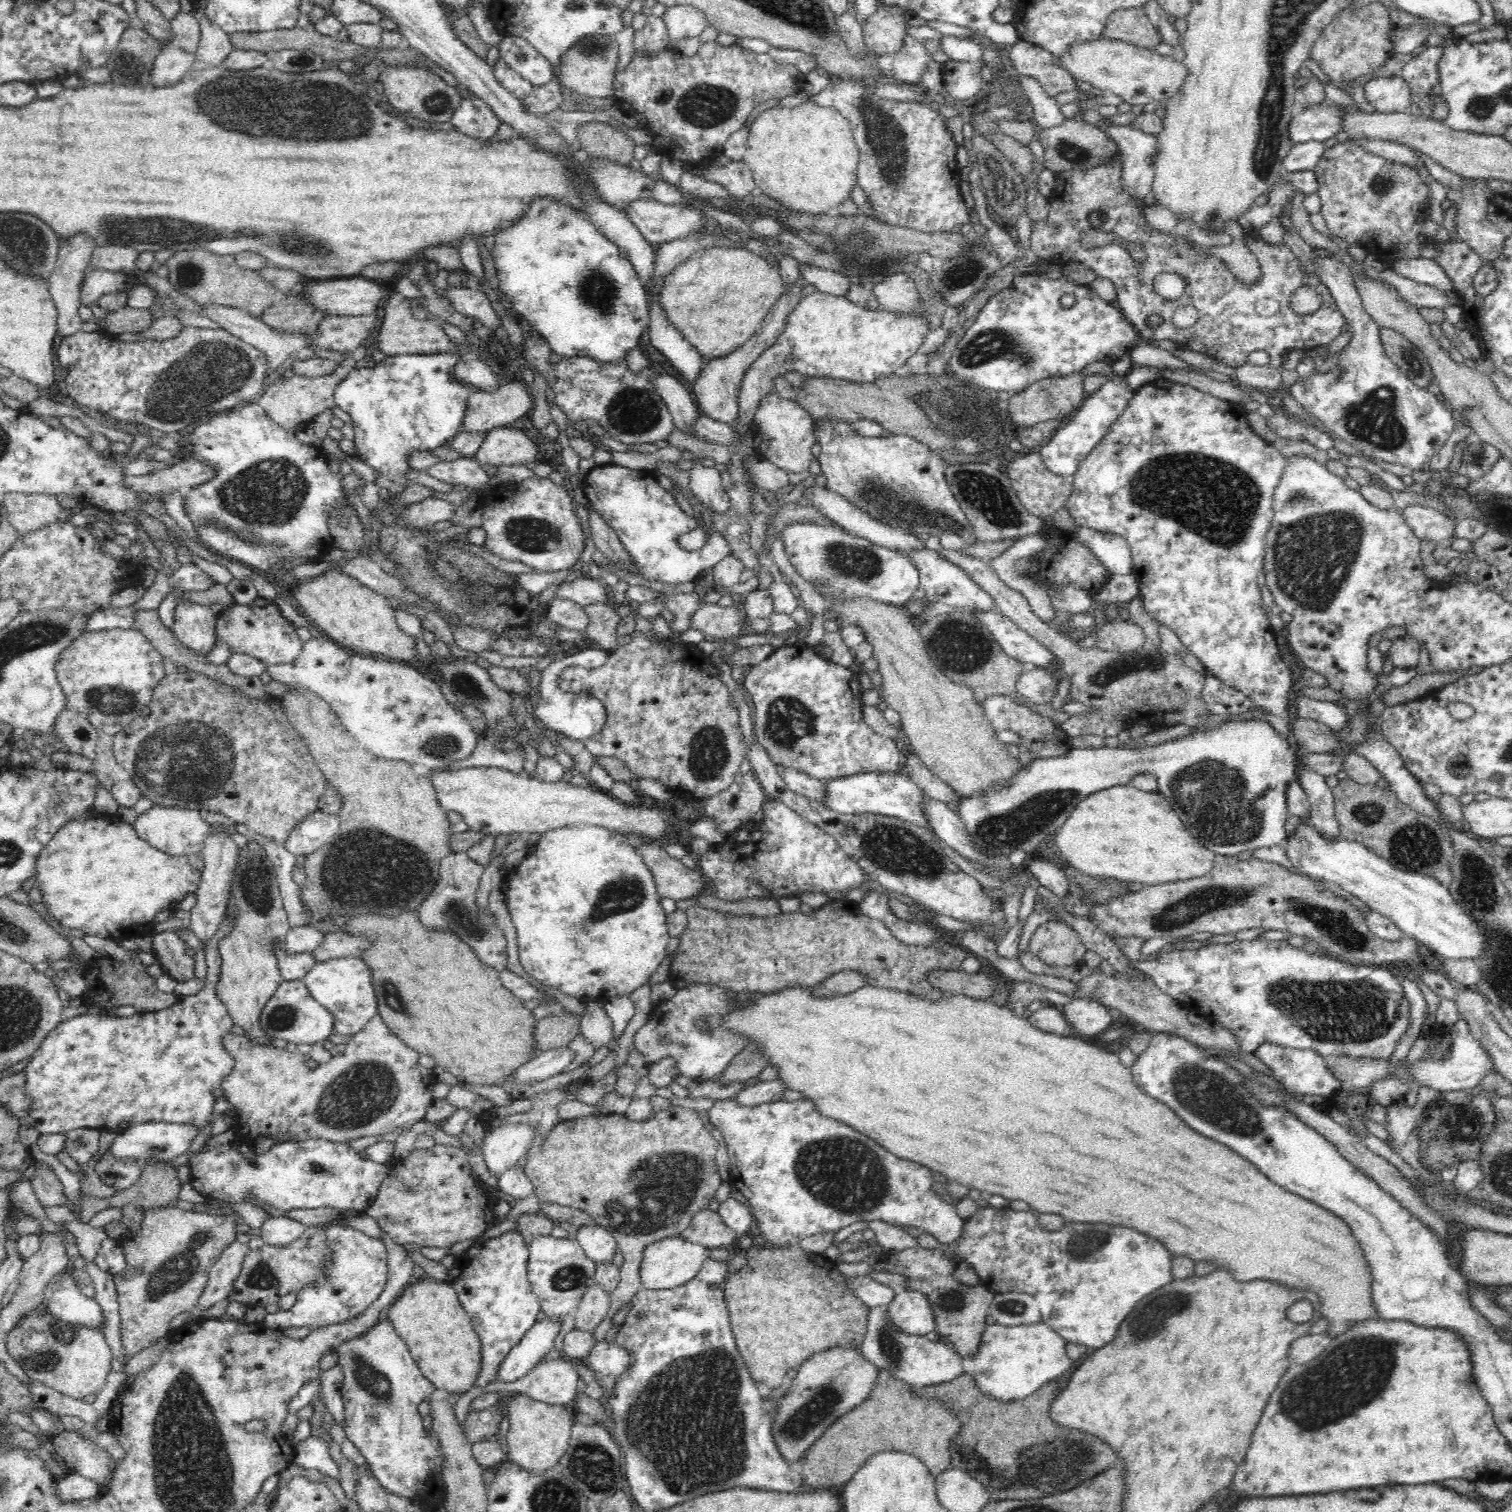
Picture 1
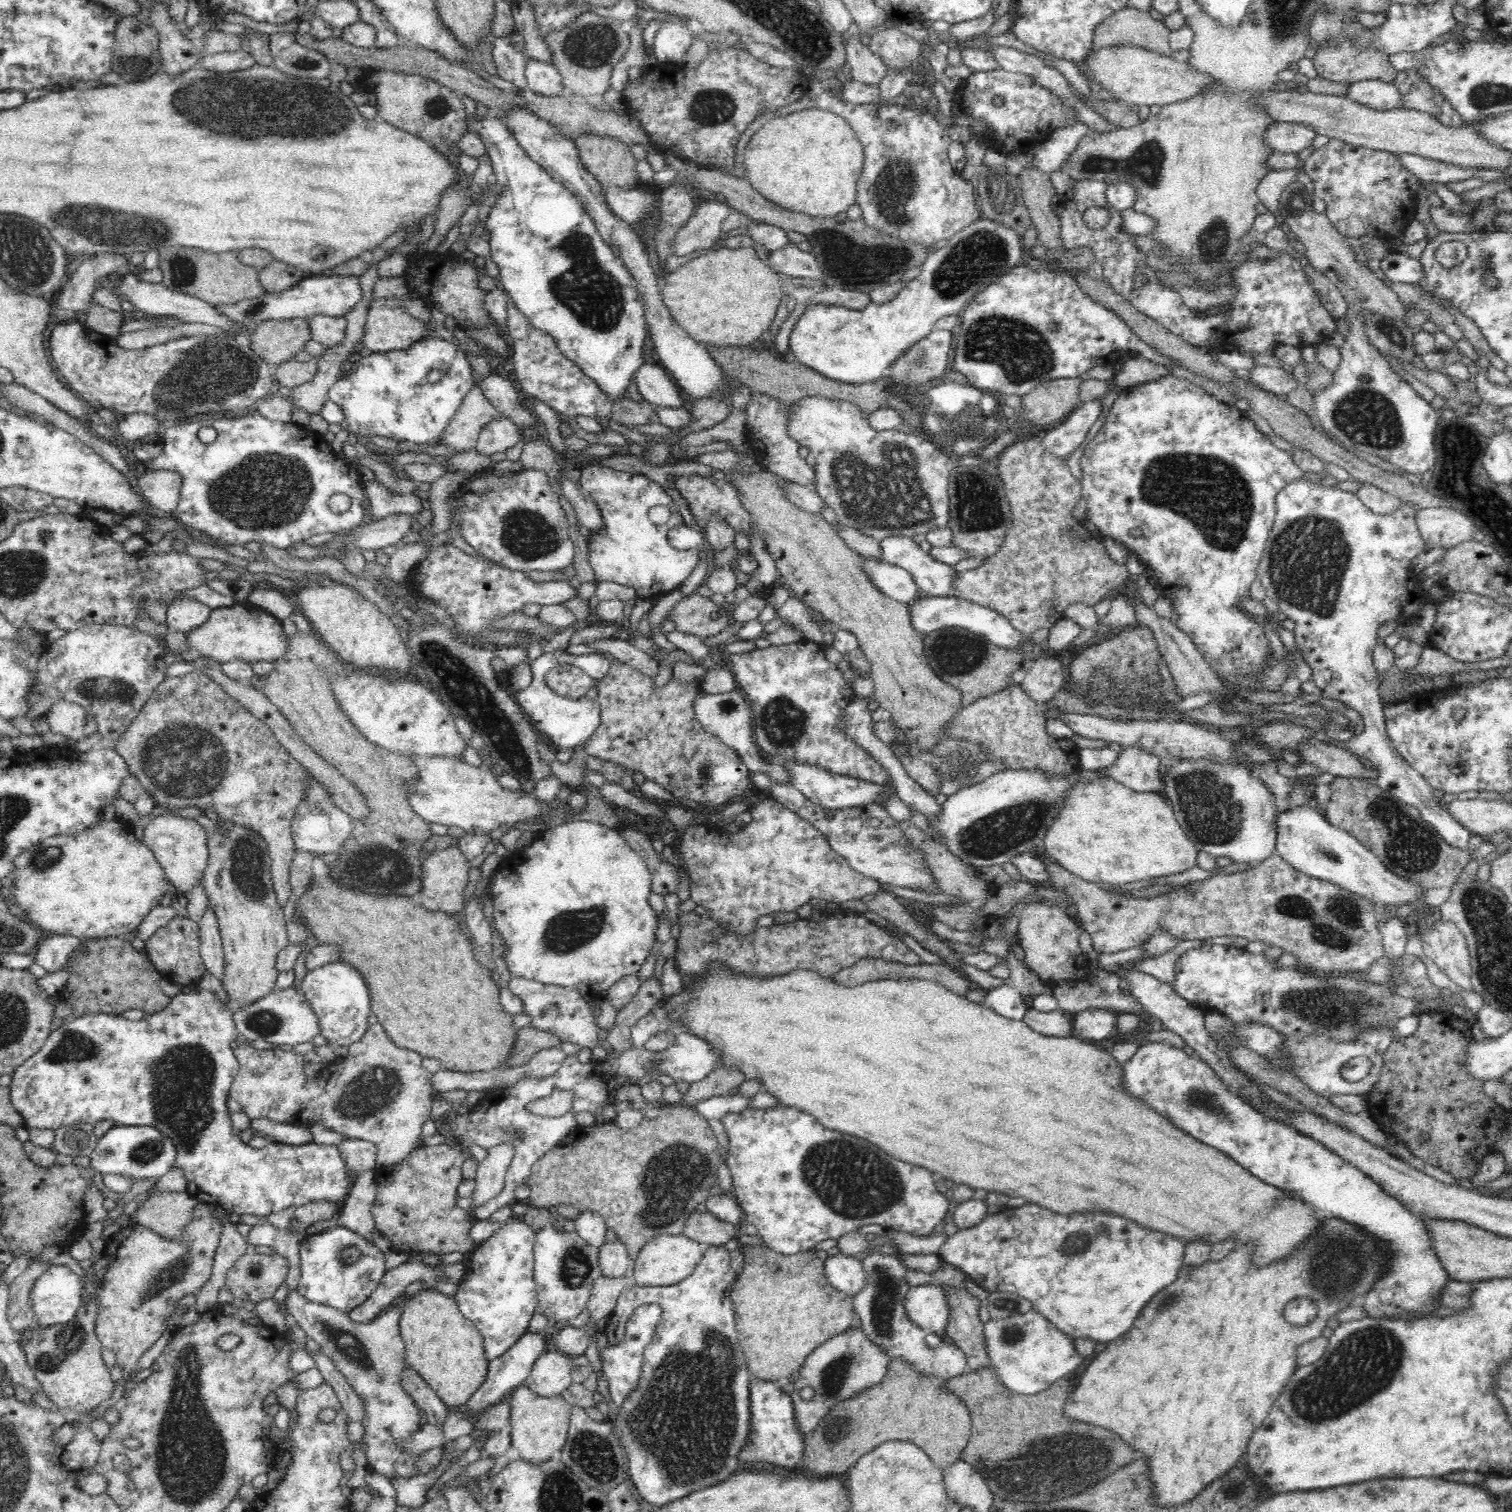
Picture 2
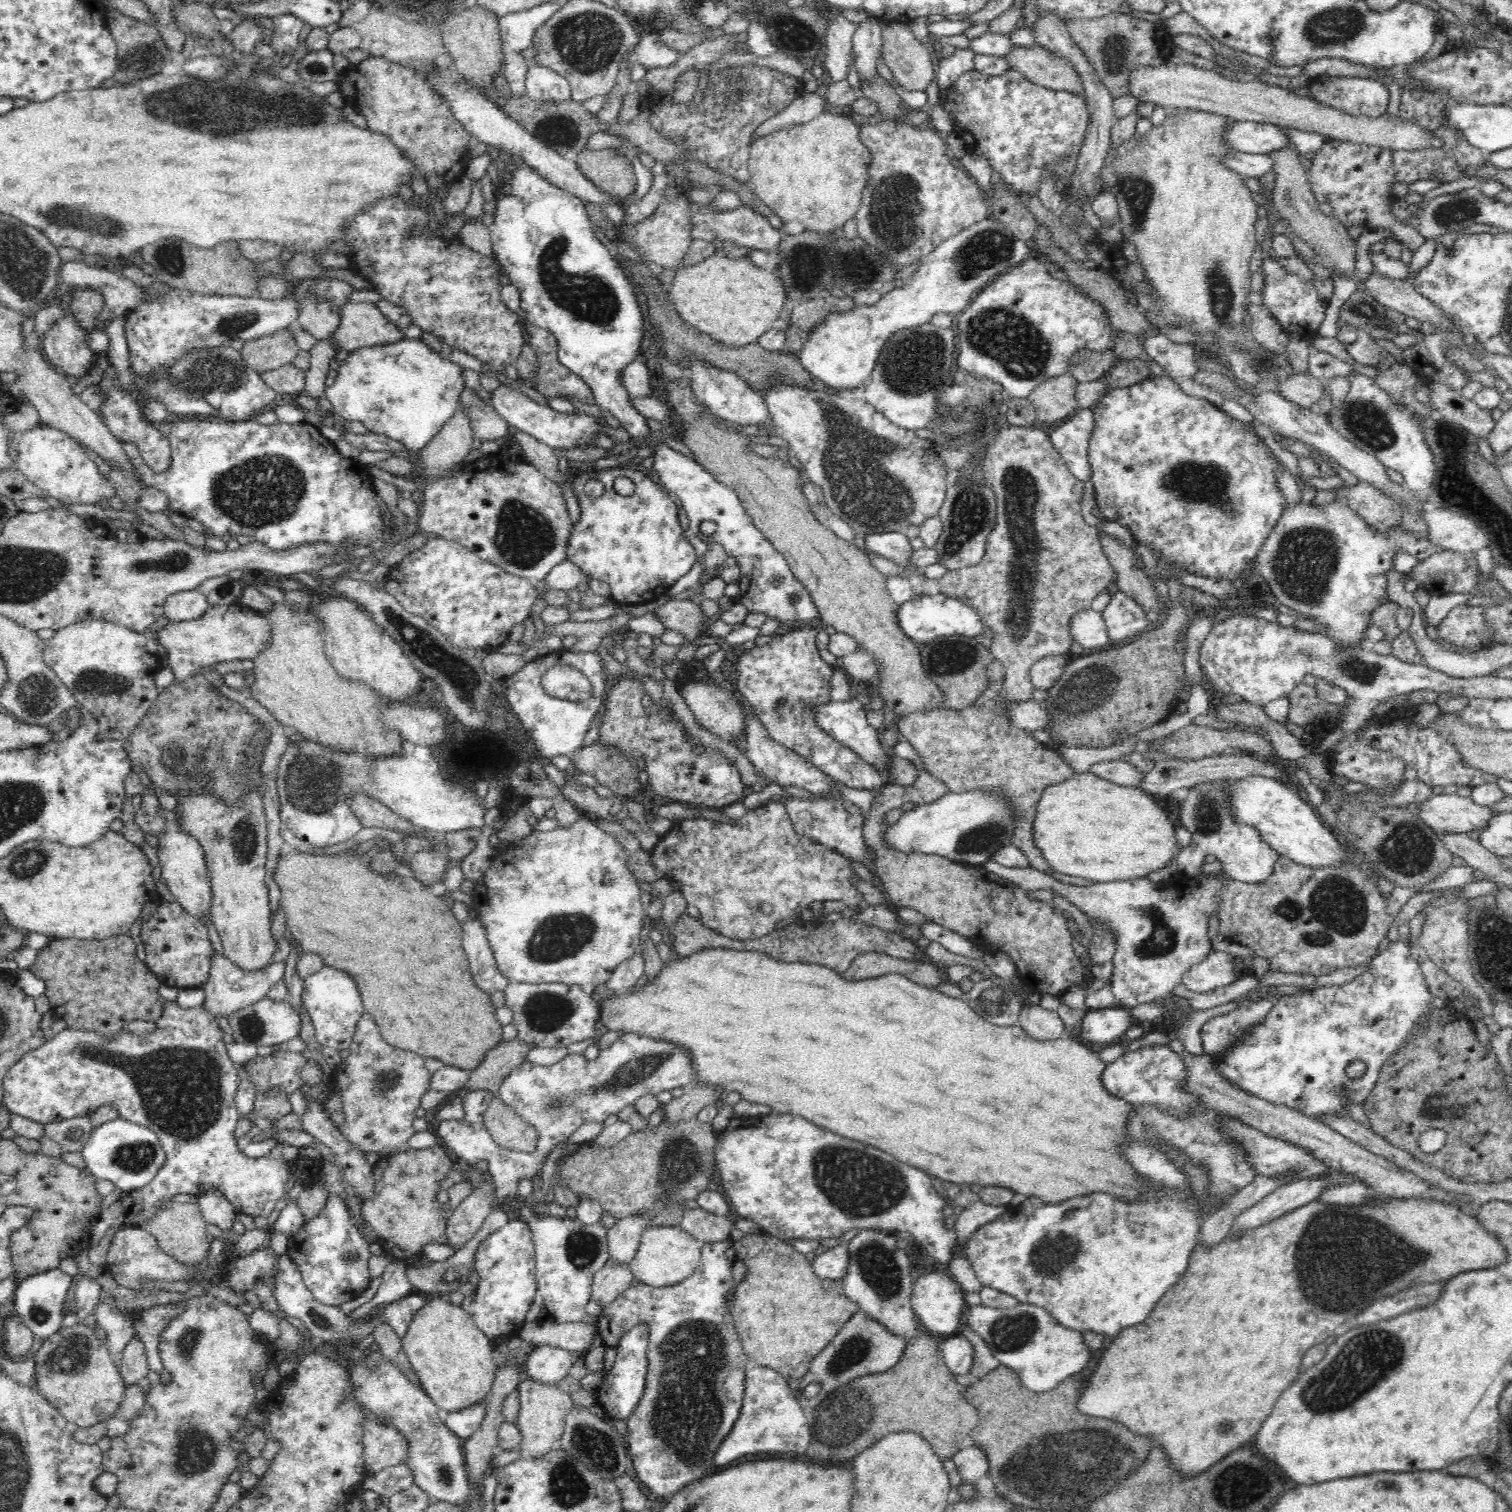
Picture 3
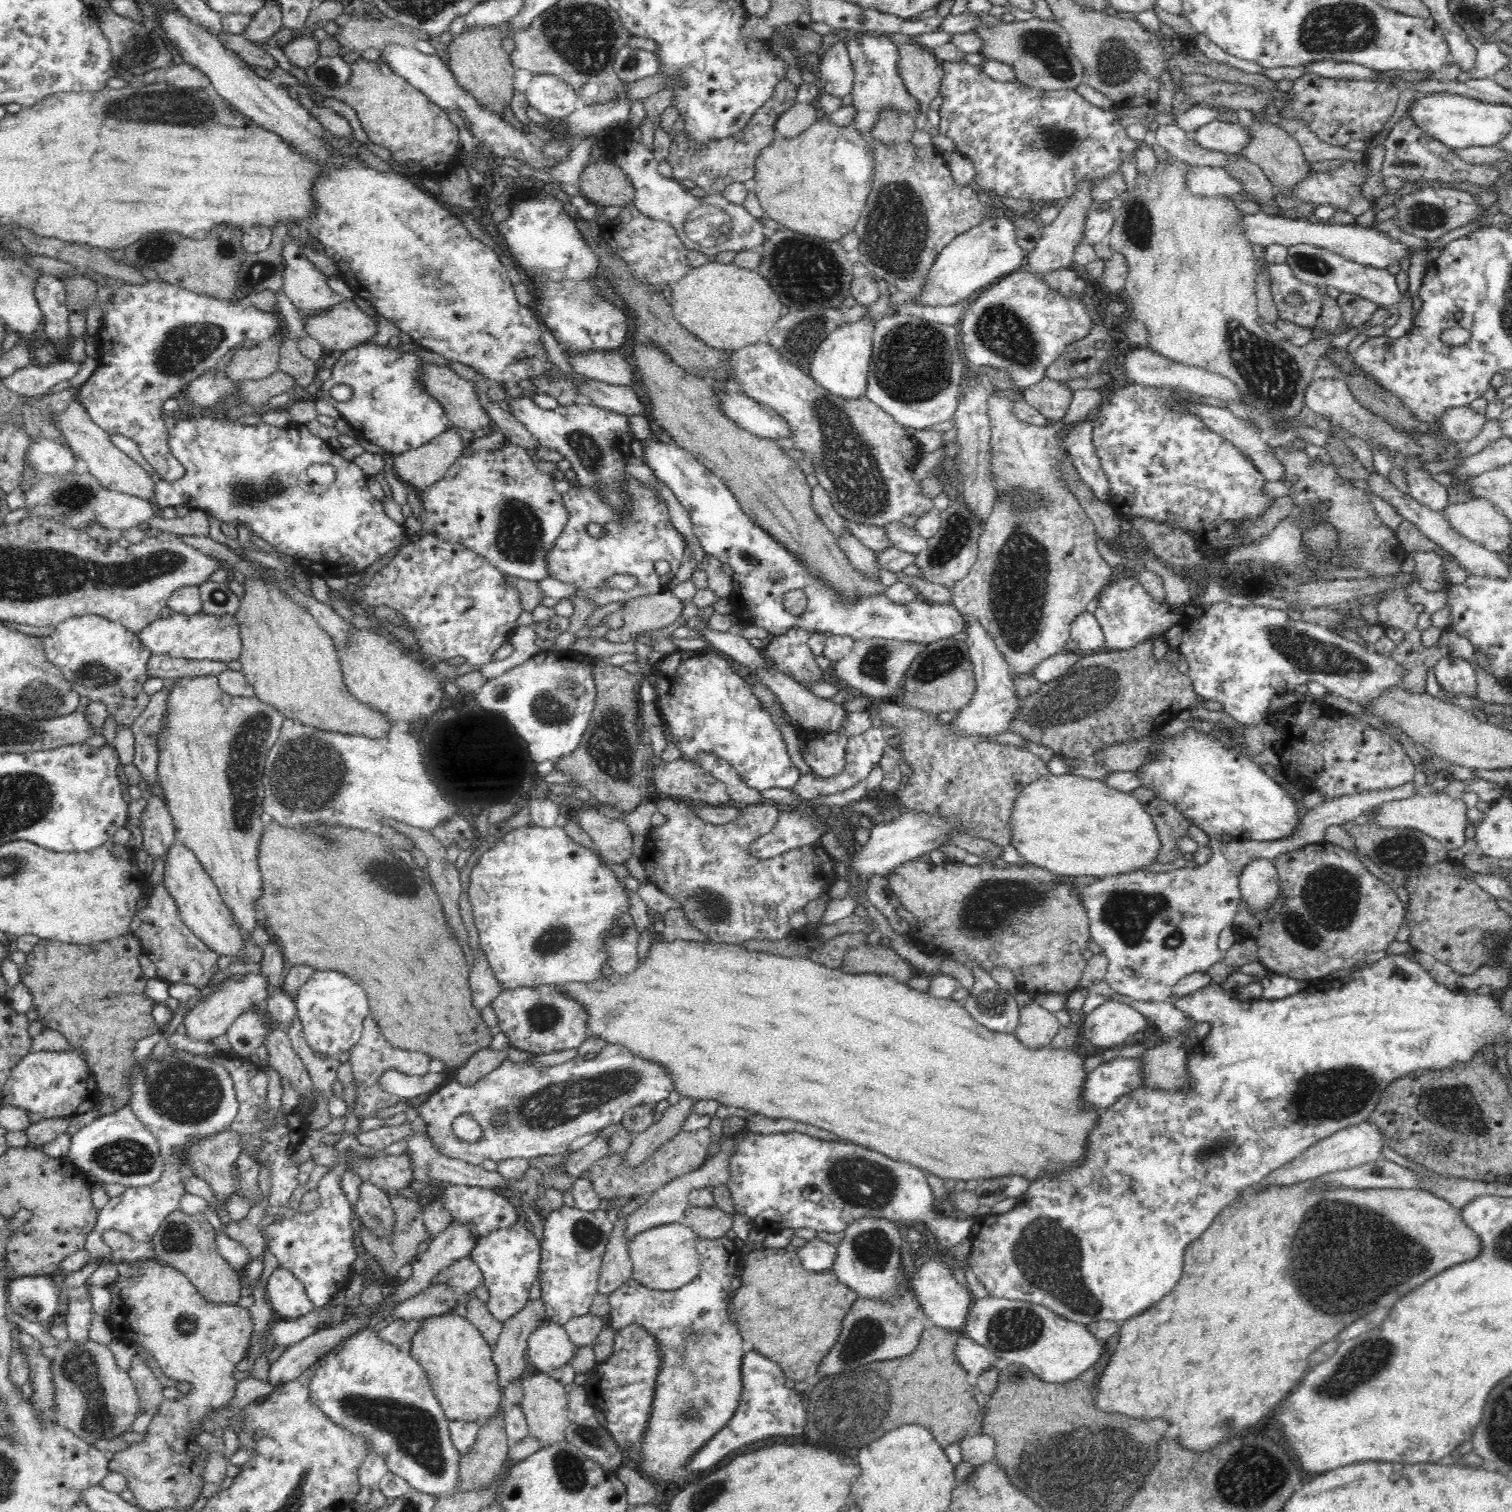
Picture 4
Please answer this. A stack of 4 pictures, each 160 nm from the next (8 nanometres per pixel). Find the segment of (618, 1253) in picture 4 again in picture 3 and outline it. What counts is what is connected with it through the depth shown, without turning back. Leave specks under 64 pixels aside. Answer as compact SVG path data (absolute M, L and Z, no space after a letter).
M608 1260L594 1275L591 1299L600 1306L614 1302L634 1281L629 1265L616 1264Z

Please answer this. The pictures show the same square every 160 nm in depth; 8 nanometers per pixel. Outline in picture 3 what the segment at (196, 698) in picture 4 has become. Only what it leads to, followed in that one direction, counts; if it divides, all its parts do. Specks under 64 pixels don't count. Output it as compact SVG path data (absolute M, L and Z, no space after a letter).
M197 795L186 799L178 799L175 809L180 815L180 828L190 832L202 847L206 855L206 864L210 875L210 908L209 915L213 926L222 940L224 955L238 965L246 974L252 971L261 971L266 968L271 958L274 958L278 939L272 933L272 908L270 908L270 894L264 881L264 864L268 856L268 832L262 803L262 795L246 796L240 806L226 806L215 796Z

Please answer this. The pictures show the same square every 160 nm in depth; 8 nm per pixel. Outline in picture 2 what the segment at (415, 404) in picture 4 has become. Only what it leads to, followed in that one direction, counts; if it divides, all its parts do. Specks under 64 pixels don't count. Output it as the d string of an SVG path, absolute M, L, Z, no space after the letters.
M426 336L407 350L394 350L384 353L373 352L350 366L350 372L330 388L329 400L340 406L345 414L349 432L368 439L377 436L398 442L436 445L450 421L458 412L467 392L476 385L476 376L466 355L458 350L454 341Z

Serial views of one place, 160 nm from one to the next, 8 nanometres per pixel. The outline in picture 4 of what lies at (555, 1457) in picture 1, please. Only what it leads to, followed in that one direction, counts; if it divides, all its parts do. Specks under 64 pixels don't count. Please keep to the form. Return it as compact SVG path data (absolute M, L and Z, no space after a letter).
M542 1373L520 1379L523 1386L522 1412L525 1414L529 1434L538 1440L541 1447L550 1447L561 1440L565 1440L566 1429L570 1424L569 1406L565 1387L555 1378Z

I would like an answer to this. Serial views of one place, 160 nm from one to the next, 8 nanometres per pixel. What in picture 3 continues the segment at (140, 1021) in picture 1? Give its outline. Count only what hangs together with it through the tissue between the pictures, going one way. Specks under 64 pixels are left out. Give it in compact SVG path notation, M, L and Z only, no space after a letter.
M166 1001L164 1004L164 1010L161 1017L155 1022L156 1029L154 1032L144 1033L144 1036L139 1036L138 1033L131 1032L129 1029L122 1029L120 1032L116 1033L116 1036L105 1036L104 1033L97 1032L94 1029L80 1029L80 1028L69 1028L58 1032L54 1038L47 1041L41 1048L26 1054L17 1064L14 1064L13 1068L10 1068L8 1074L6 1074L5 1080L3 1081L3 1104L8 1108L8 1111L12 1114L17 1114L18 1116L23 1116L24 1118L29 1118L30 1120L35 1120L40 1124L50 1124L50 1122L62 1122L63 1120L68 1120L69 1118L76 1118L78 1116L92 1115L98 1110L110 1105L116 1109L119 1114L119 1118L128 1120L128 1122L133 1122L134 1124L139 1124L140 1126L145 1126L150 1130L153 1130L160 1139L164 1150L166 1151L165 1164L160 1168L158 1175L144 1188L140 1190L132 1190L130 1193L122 1193L121 1198L116 1200L113 1204L107 1205L102 1204L99 1214L94 1220L88 1225L89 1237L94 1245L106 1234L106 1231L112 1225L118 1225L122 1227L134 1227L142 1226L143 1221L154 1216L154 1213L166 1202L171 1200L171 1196L176 1193L191 1194L192 1196L200 1196L208 1191L219 1192L226 1200L234 1207L236 1212L241 1214L249 1214L252 1217L256 1216L267 1216L275 1215L274 1208L276 1204L288 1194L290 1186L288 1182L292 1182L292 1188L294 1184L305 1184L306 1187L313 1187L315 1183L320 1179L320 1168L322 1168L323 1161L320 1159L306 1159L305 1157L296 1157L291 1162L287 1162L284 1157L276 1154L275 1151L268 1154L268 1156L258 1156L258 1158L250 1158L242 1152L242 1148L238 1146L236 1135L237 1125L240 1120L240 1113L237 1110L235 1104L235 1097L238 1091L239 1084L239 1068L240 1066L234 1064L228 1056L228 1050L226 1050L226 1042L222 1040L224 1036L224 1030L220 1028L218 1023L218 1018L206 1005L204 1002L200 1006L194 1006L194 1008L182 1008L180 1004L176 1001Z

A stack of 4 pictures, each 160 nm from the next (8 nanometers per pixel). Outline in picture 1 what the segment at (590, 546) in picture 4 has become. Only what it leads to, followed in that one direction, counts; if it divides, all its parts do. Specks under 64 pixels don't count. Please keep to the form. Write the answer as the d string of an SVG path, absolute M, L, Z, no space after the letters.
M614 464L596 465L586 474L584 483L589 504L619 536L647 581L675 586L695 582L701 572L733 554L728 539L718 529L712 530L712 535L706 538L700 550L688 552L680 548L680 536L692 533L702 516L686 514L676 498L658 484L654 470L631 469Z

